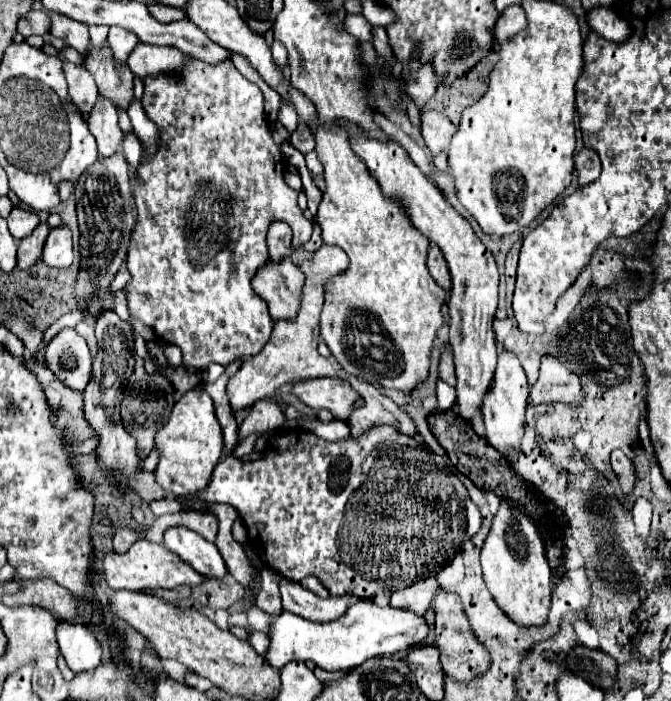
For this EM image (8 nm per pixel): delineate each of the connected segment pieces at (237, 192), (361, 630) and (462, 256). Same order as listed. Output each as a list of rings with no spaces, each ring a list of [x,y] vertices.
[[[188,56],[186,62],[184,62],[184,68],[180,70],[180,74],[158,74],[158,76],[148,74],[144,78],[142,106],[144,106],[146,116],[158,128],[160,144],[158,144],[156,152],[150,158],[146,158],[146,154],[142,154],[140,166],[136,168],[134,200],[136,200],[138,218],[136,218],[136,226],[134,226],[134,232],[132,232],[132,238],[130,238],[130,248],[128,248],[128,258],[126,258],[126,268],[130,272],[130,282],[124,288],[128,310],[130,310],[132,316],[140,318],[146,326],[150,326],[154,330],[156,338],[166,340],[166,342],[176,344],[178,348],[182,348],[184,366],[206,370],[206,366],[210,362],[218,362],[218,364],[228,366],[236,358],[254,356],[264,348],[266,340],[270,338],[272,324],[274,324],[272,318],[270,318],[266,302],[250,286],[250,280],[256,274],[256,270],[268,260],[268,248],[266,248],[268,224],[272,220],[288,222],[290,228],[294,230],[294,246],[302,246],[312,236],[312,222],[306,220],[304,212],[298,208],[298,192],[292,190],[282,178],[284,176],[284,156],[282,156],[280,148],[274,146],[274,154],[272,154],[272,136],[270,136],[268,120],[264,118],[262,90],[256,84],[252,84],[250,80],[246,80],[236,70],[232,60],[224,60],[220,64],[206,64],[206,62],[202,62],[202,60],[194,58],[194,56]]]
[[[354,598],[346,614],[332,622],[314,622],[286,610],[272,616],[268,632],[270,646],[264,658],[274,668],[282,668],[290,660],[312,660],[326,672],[350,670],[370,656],[394,656],[396,652],[420,646],[424,644],[426,634],[428,626],[422,616],[414,616],[412,612],[396,610],[390,606],[380,608],[368,600]]]
[[[346,124],[350,132],[352,148],[358,156],[364,158],[366,166],[378,180],[382,192],[400,200],[410,220],[418,226],[418,230],[436,242],[448,262],[452,274],[452,290],[448,298],[450,308],[450,346],[456,362],[456,392],[460,414],[464,420],[470,420],[482,408],[482,396],[490,386],[494,364],[496,364],[496,340],[492,330],[492,320],[498,306],[498,268],[494,256],[486,250],[480,238],[474,234],[468,220],[464,220],[442,196],[442,192],[418,170],[418,166],[410,160],[406,150],[398,144],[382,144],[362,136],[362,132],[354,124]]]

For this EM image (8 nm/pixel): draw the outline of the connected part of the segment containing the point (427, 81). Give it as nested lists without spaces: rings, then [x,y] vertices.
[[[426,62],[420,68],[418,76],[408,76],[408,72],[404,72],[404,80],[406,80],[406,92],[416,102],[418,108],[424,108],[426,102],[432,98],[432,94],[438,88],[438,80],[436,80],[432,62]]]

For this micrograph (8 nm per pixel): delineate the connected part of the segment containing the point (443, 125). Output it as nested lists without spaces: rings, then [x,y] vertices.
[[[422,110],[420,122],[422,122],[420,130],[426,140],[426,146],[430,148],[432,156],[436,156],[450,144],[456,132],[456,126],[438,110]]]

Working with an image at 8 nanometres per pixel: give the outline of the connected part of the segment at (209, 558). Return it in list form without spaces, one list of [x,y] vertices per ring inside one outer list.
[[[186,526],[168,528],[164,532],[164,546],[182,556],[182,560],[188,562],[194,570],[210,578],[224,578],[228,574],[216,544],[204,540],[198,532]]]

